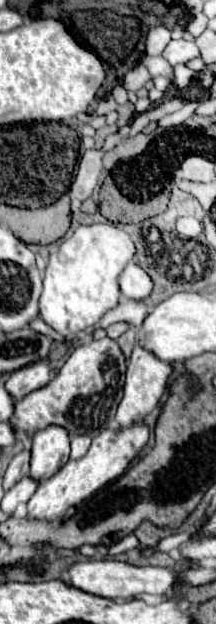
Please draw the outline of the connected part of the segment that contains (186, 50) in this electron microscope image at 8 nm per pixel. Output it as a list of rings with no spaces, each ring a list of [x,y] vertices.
[[[183,38],[171,40],[163,50],[163,58],[167,58],[173,66],[183,64],[183,62],[197,58],[197,56],[199,56],[199,48],[195,46],[195,42],[187,42]]]

